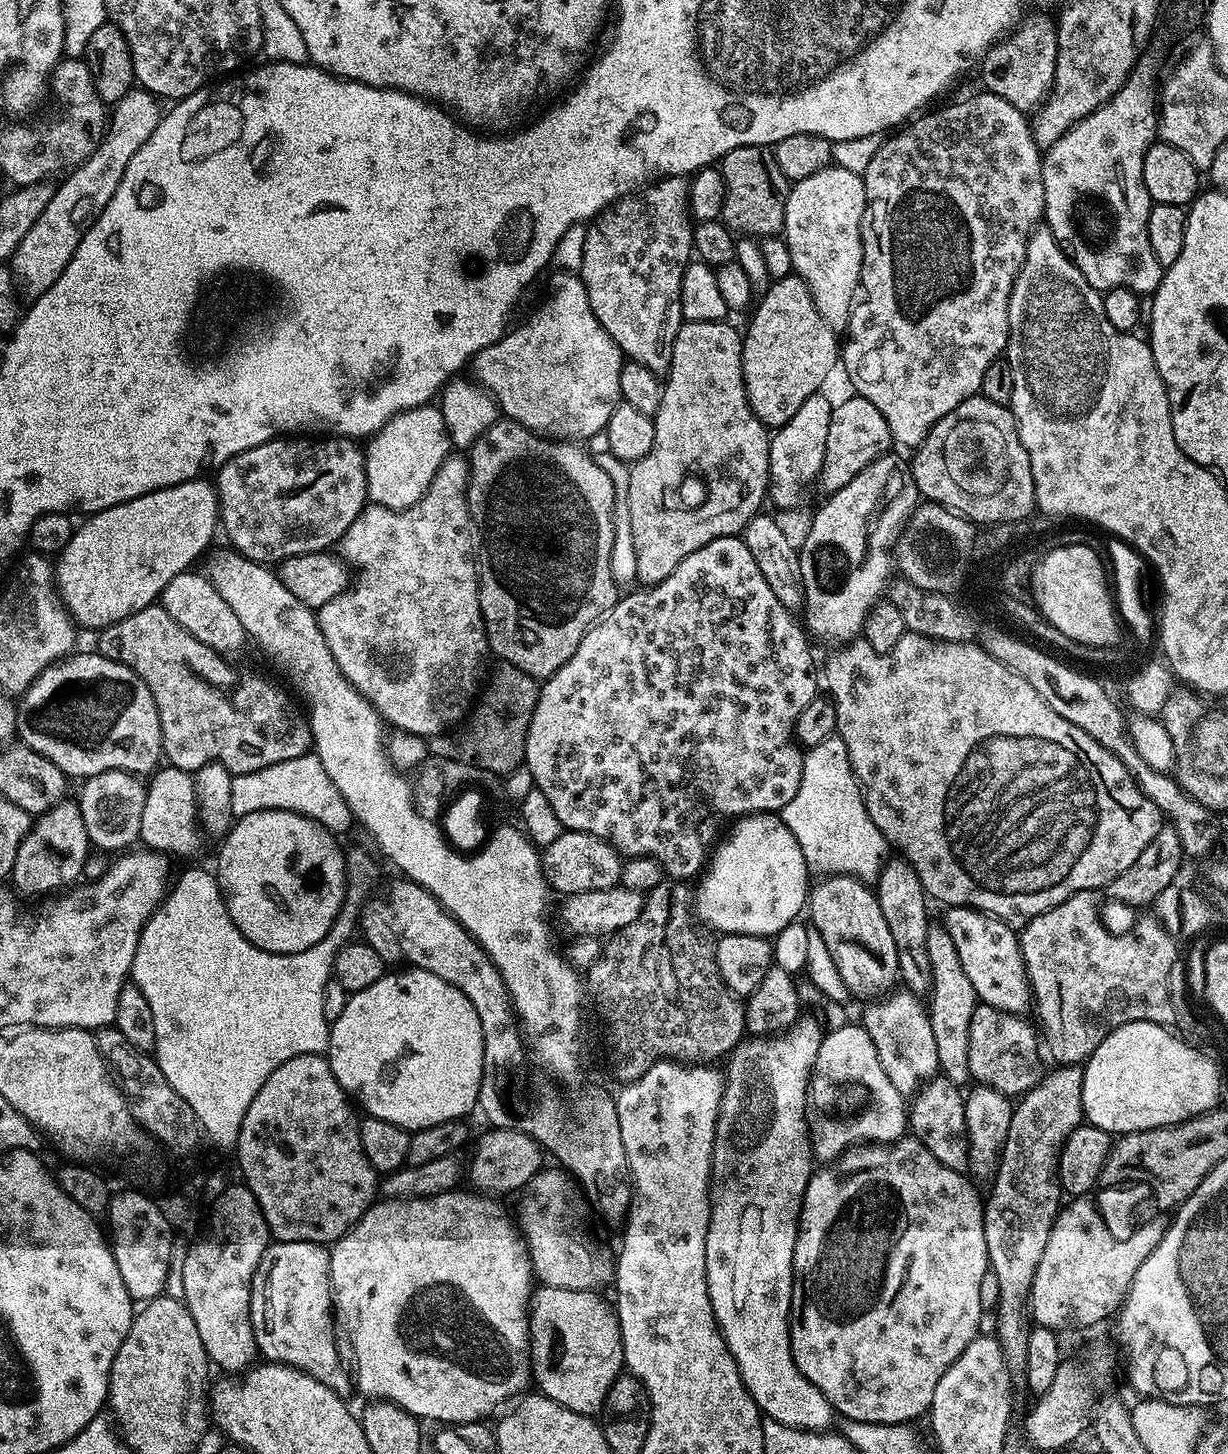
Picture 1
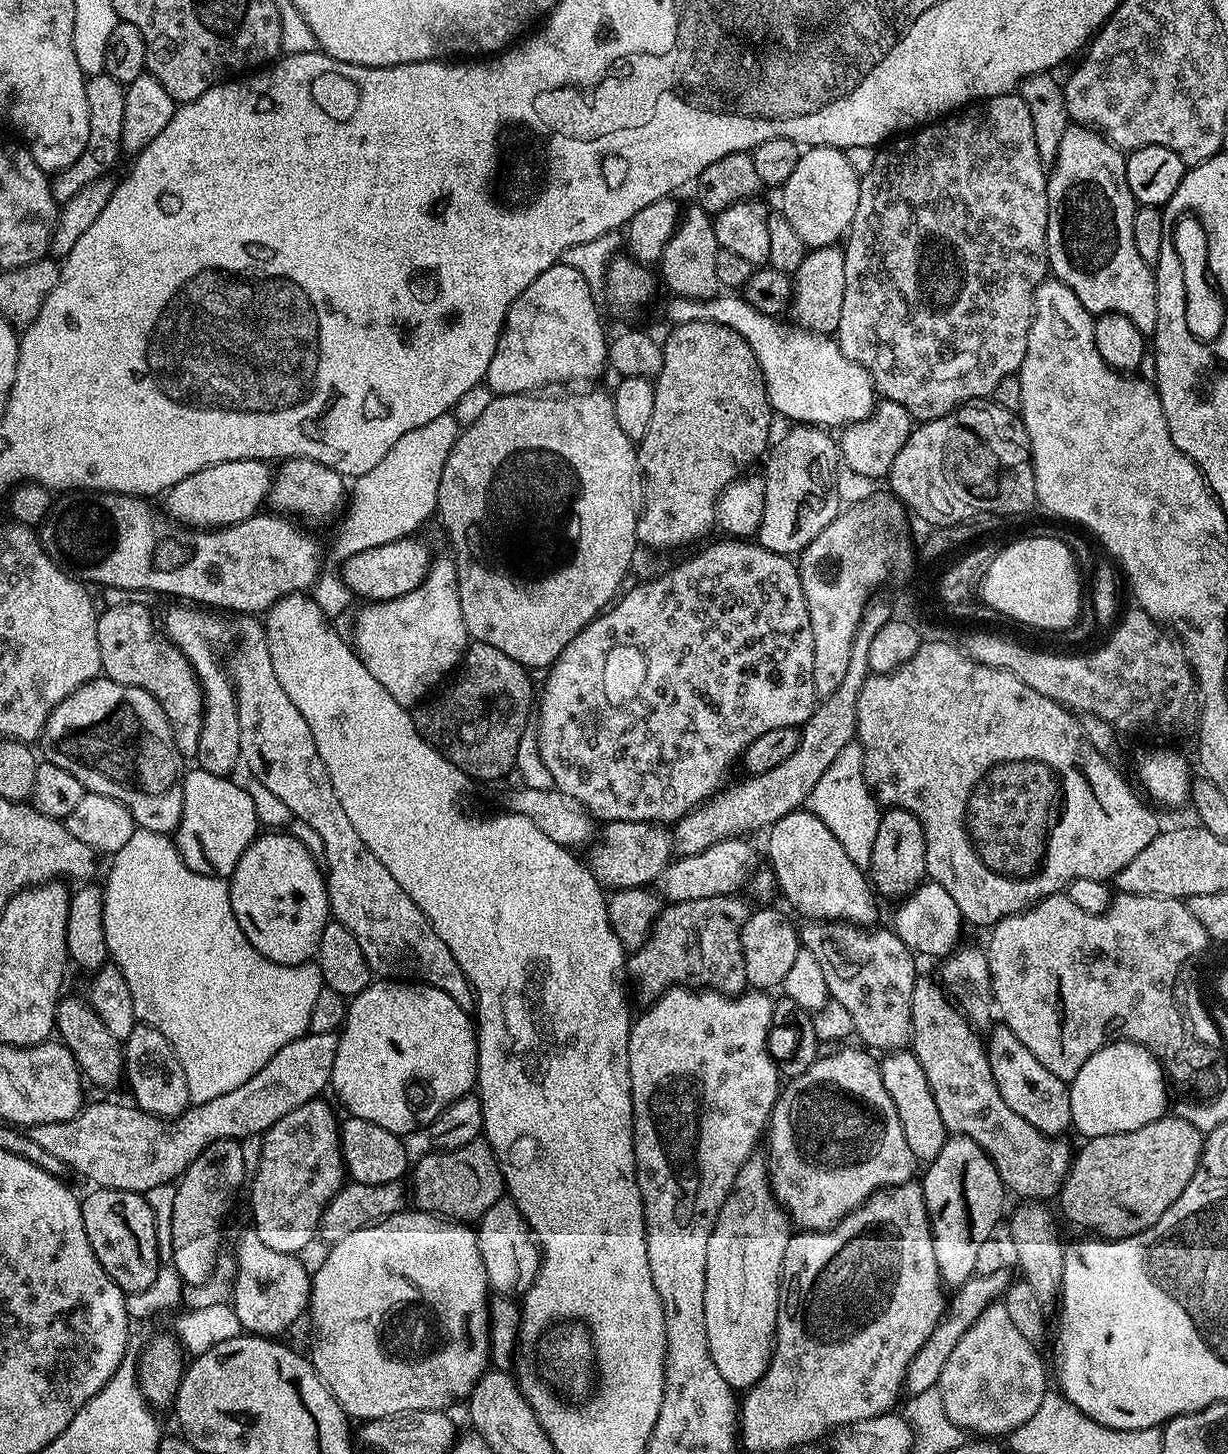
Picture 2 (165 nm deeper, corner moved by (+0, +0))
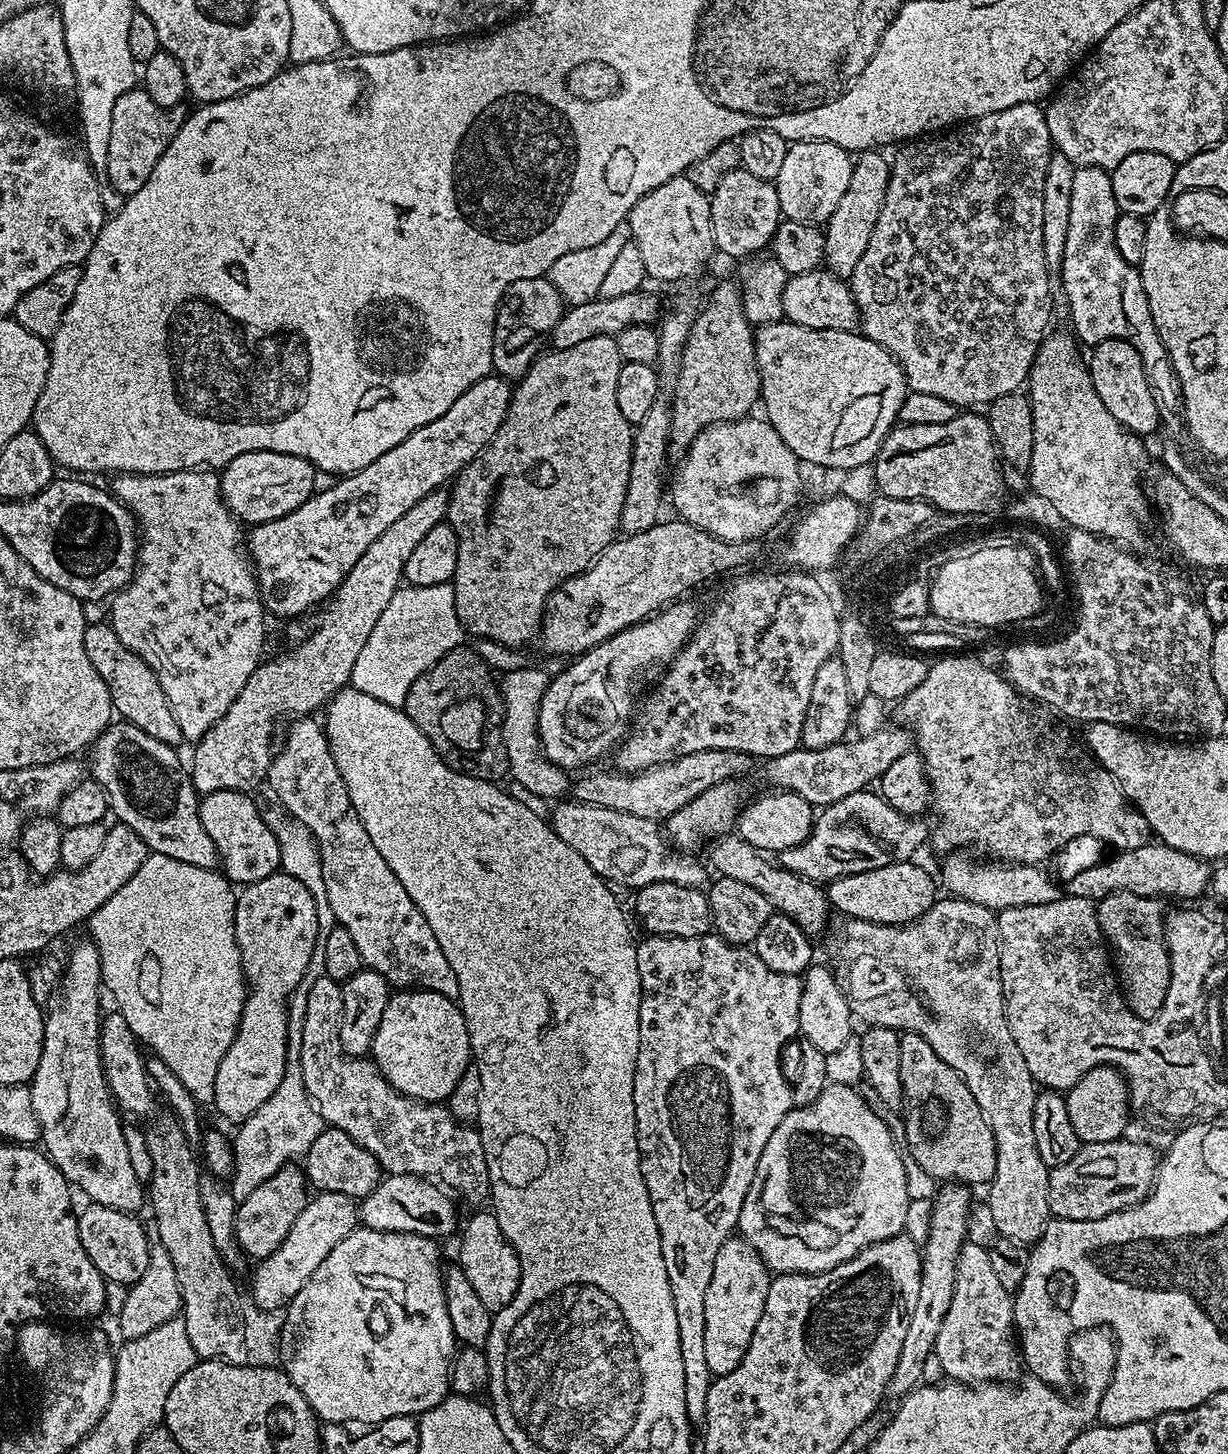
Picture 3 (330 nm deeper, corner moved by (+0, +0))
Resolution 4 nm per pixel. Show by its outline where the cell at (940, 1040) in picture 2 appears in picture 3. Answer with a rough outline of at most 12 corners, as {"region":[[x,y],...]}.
{"region":[[900,1037],[907,1155],[939,1182],[991,1184],[996,1143],[966,1082]]}

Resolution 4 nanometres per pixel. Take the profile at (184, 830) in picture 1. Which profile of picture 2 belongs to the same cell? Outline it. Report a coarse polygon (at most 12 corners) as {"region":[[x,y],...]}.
{"region":[[182,776],[174,843],[186,866],[230,878],[262,828],[243,783]]}

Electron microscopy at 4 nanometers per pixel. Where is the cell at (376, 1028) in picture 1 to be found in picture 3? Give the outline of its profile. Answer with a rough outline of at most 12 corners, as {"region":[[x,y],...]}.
{"region":[[389,995],[370,1056],[403,1096],[447,1101],[472,1060],[459,1003]]}

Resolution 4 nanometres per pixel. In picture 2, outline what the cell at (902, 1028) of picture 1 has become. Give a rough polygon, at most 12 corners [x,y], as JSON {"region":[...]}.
{"region":[[891,927],[798,931],[859,1043],[909,1047],[913,949]]}

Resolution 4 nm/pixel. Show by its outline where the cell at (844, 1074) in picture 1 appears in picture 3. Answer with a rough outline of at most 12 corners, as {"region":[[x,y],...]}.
{"region":[[829,1082],[778,1122],[738,1232],[834,1270],[908,1220],[887,1122]]}

